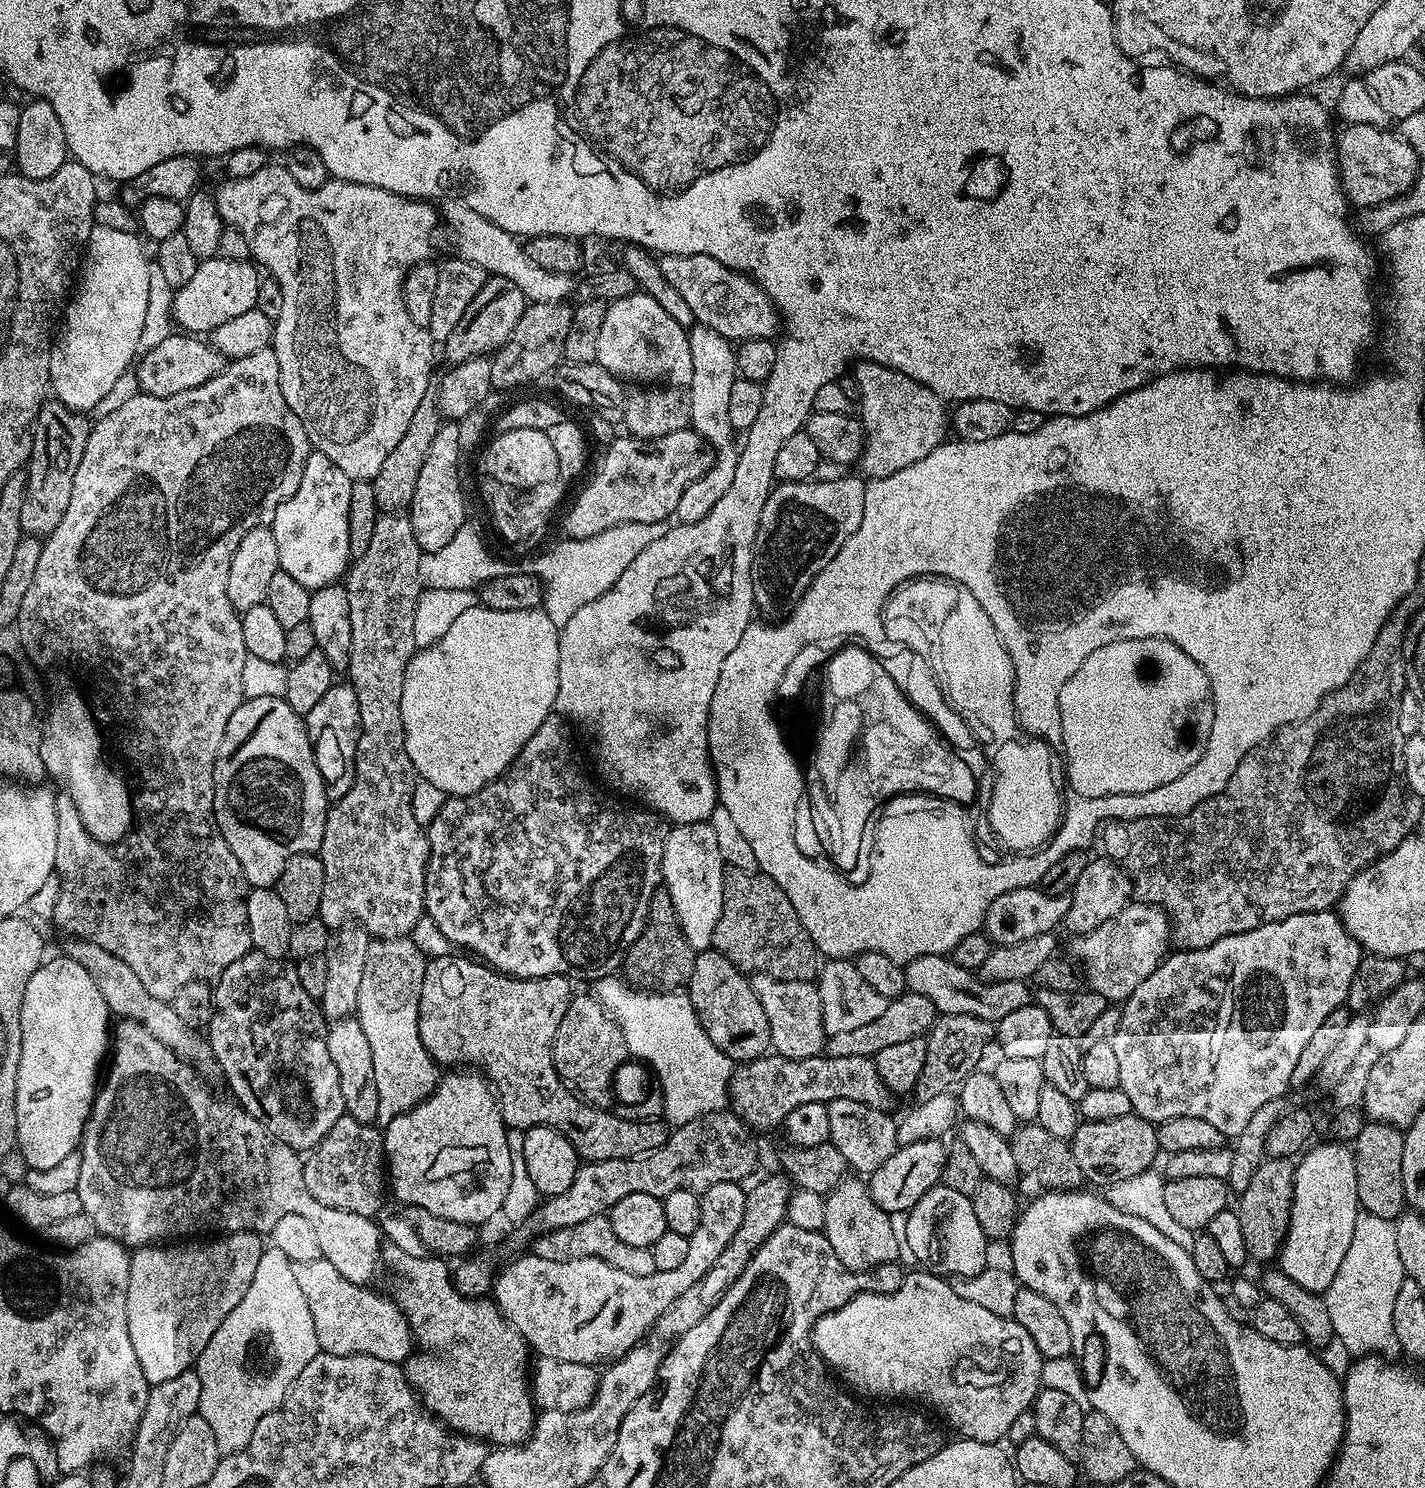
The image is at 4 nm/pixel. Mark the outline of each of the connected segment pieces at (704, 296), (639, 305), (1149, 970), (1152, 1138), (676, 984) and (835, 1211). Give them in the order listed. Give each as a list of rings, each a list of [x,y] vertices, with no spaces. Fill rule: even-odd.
[[[663,254],[659,262],[666,282],[670,282],[690,305],[690,310],[694,310],[696,324],[718,330],[718,334],[733,342],[754,338],[772,340],[775,332],[777,335],[781,331],[780,313],[752,277],[722,266],[718,258],[706,254]]]
[[[643,290],[608,304],[602,330],[598,334],[596,363],[621,381],[637,380],[637,385],[663,382],[668,386],[688,386],[694,374],[694,358],[690,354],[689,329],[683,328],[654,298]]]
[[[1129,902],[1113,920],[1102,922],[1098,930],[1071,942],[1071,955],[1082,965],[1087,987],[1110,1002],[1123,1002],[1138,990],[1138,986],[1142,986],[1142,982],[1146,982],[1146,978],[1150,978],[1150,974],[1154,974],[1160,961],[1169,955],[1170,921],[1167,912],[1154,904]]]
[[[1138,1115],[1114,1118],[1110,1122],[1082,1122],[1070,1141],[1078,1170],[1082,1170],[1089,1185],[1107,1186],[1114,1182],[1126,1182],[1134,1174],[1142,1174],[1153,1167],[1156,1156],[1161,1155],[1157,1125]],[[1092,1183],[1092,1184],[1091,1184]]]
[[[661,886],[652,895],[648,907],[648,922],[644,925],[642,934],[630,945],[624,956],[622,972],[627,983],[640,990],[680,990],[690,982],[690,974],[694,974],[696,953],[697,949],[692,948],[682,934],[682,926],[678,922],[678,914],[674,914],[674,902],[670,902],[668,889]]]
[[[845,1178],[826,1196],[827,1220],[823,1234],[834,1246],[834,1254],[851,1272],[869,1272],[883,1264],[894,1264],[901,1259],[902,1236],[892,1225],[893,1217],[870,1194],[867,1183],[860,1178]]]

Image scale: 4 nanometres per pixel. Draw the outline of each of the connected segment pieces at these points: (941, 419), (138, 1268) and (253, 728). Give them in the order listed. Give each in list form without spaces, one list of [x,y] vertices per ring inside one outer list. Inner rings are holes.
[[[859,361],[855,365],[854,379],[861,391],[858,412],[860,408],[860,421],[865,432],[865,448],[858,466],[865,477],[888,477],[926,458],[945,441],[946,430],[950,428],[948,406],[944,398],[929,387],[890,367],[868,361]]]
[[[229,1232],[215,1238],[145,1244],[131,1253],[126,1322],[134,1354],[138,1354],[138,1366],[142,1366],[142,1374],[146,1374],[146,1382],[150,1386],[167,1382],[195,1365],[202,1350],[206,1350],[206,1342],[214,1338],[214,1330],[222,1326],[224,1319],[240,1305],[246,1290],[250,1290],[250,1282],[254,1282],[254,1270],[258,1270],[258,1258],[262,1258],[266,1247],[265,1241],[260,1240],[263,1239],[254,1232]]]
[[[271,696],[270,698],[254,698],[253,700],[245,699],[244,703],[238,706],[238,710],[234,710],[234,715],[230,717],[230,722],[226,722],[226,734],[222,738],[222,746],[220,747],[218,775],[216,777],[218,819],[220,821],[220,829],[224,832],[224,837],[230,846],[230,850],[234,850],[234,854],[242,866],[245,881],[252,888],[272,888],[276,881],[280,879],[282,870],[286,870],[286,862],[290,862],[290,858],[294,858],[303,852],[319,853],[330,807],[330,801],[324,786],[324,779],[316,765],[316,752],[312,748],[312,740],[308,737],[308,725],[305,717],[293,710],[285,697]]]

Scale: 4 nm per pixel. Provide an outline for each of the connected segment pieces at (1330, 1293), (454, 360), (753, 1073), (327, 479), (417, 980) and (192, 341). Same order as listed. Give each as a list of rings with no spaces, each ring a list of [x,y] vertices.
[[[1361,1211],[1355,1220],[1350,1247],[1334,1280],[1323,1293],[1333,1331],[1338,1334],[1346,1332],[1352,1324],[1353,1355],[1375,1354],[1392,1358],[1400,1352],[1393,1330],[1393,1314],[1395,1296],[1405,1278],[1395,1223]]]
[[[489,276],[488,281],[477,294],[476,301],[469,308],[462,323],[452,331],[450,338],[442,342],[444,356],[449,365],[461,364],[479,356],[488,356],[500,351],[500,347],[507,342],[510,334],[514,334],[514,326],[518,326],[518,318],[522,318],[526,301],[522,290],[510,282],[510,278]]]
[[[769,1054],[756,1060],[741,1063],[732,1073],[732,1082],[728,1086],[728,1098],[731,1111],[735,1112],[749,1128],[757,1133],[768,1132],[771,1128],[779,1129],[784,1119],[798,1106],[806,1106],[806,1102],[818,1102],[828,1105],[838,1098],[854,1098],[854,1102],[866,1102],[875,1108],[887,1109],[888,1103],[894,1100],[893,1093],[882,1082],[876,1069],[876,1061],[871,1056],[830,1056],[821,1054],[805,1060],[791,1060],[785,1056]]]
[[[308,453],[298,490],[278,506],[270,527],[278,542],[280,571],[302,582],[310,590],[335,584],[347,573],[350,561],[350,490],[352,479],[326,454]]]
[[[411,937],[375,939],[362,978],[356,1019],[370,1041],[380,1100],[377,1123],[387,1126],[402,1113],[427,1100],[440,1081],[439,1067],[422,1044],[418,1032],[422,984],[428,958]]]
[[[172,332],[160,344],[139,357],[136,373],[140,389],[145,395],[169,397],[209,381],[221,372],[225,363],[226,358],[209,341],[184,332]]]

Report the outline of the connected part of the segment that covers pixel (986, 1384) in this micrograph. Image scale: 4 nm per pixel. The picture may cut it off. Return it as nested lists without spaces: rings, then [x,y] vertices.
[[[927,1270],[916,1271],[920,1272],[909,1271],[905,1275],[898,1290],[861,1292],[846,1302],[846,1306],[821,1316],[812,1331],[812,1345],[825,1365],[845,1385],[853,1384],[848,1386],[857,1393],[889,1396],[892,1402],[921,1400],[934,1411],[941,1412],[960,1431],[957,1433],[963,1439],[987,1444],[1003,1441],[1014,1418],[1029,1411],[1036,1401],[1036,1394],[1042,1387],[1044,1357],[1038,1346],[1034,1346],[1034,1338],[1030,1338],[1019,1322],[990,1314],[990,1310],[978,1306],[978,1302],[966,1302],[945,1277]]]

